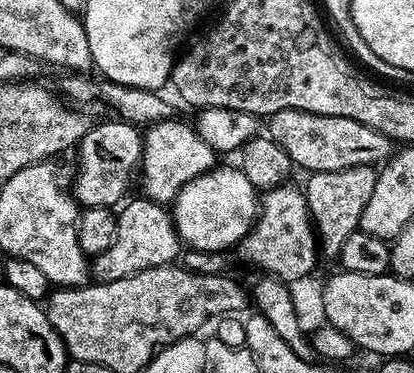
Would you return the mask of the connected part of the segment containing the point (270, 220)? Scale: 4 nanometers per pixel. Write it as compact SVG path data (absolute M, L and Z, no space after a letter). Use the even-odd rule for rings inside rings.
M290 186L272 187L261 196L258 218L240 244L244 262L283 281L304 278L320 260L320 244L312 230L303 188Z

